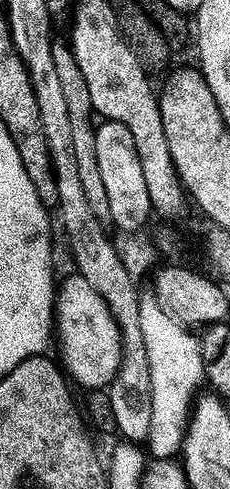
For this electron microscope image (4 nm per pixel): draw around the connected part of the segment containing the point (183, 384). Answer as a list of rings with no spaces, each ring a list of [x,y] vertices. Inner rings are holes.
[[[145,294],[140,305],[142,336],[146,357],[149,358],[150,385],[153,391],[153,413],[146,447],[152,459],[172,459],[181,450],[194,396],[201,390],[200,383],[205,382],[203,349],[201,340],[179,319],[173,319],[160,306],[160,300],[155,294]]]

